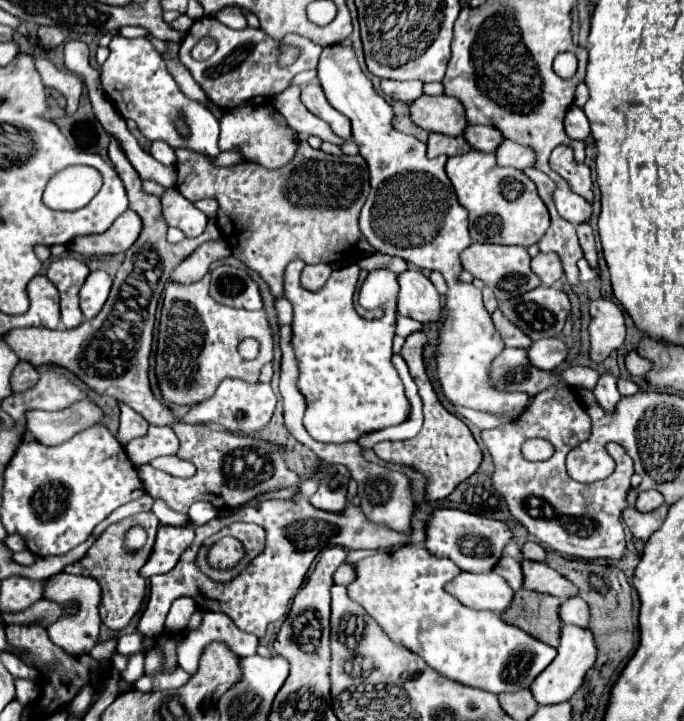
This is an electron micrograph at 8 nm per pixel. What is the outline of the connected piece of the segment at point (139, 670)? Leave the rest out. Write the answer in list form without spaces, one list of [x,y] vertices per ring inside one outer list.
[[[134,653],[134,659],[130,659],[126,671],[122,673],[122,679],[126,683],[134,683],[142,673],[144,673],[144,655],[142,653]]]

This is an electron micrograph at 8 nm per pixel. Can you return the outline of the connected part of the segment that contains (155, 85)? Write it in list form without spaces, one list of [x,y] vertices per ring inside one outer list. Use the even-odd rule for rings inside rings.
[[[114,35],[110,45],[110,55],[106,63],[100,67],[102,75],[102,87],[106,95],[114,101],[116,109],[122,113],[122,117],[134,119],[142,135],[150,141],[162,139],[176,147],[188,147],[192,151],[204,153],[208,157],[216,157],[220,153],[218,149],[218,119],[212,115],[212,111],[204,105],[200,105],[194,99],[188,99],[170,71],[166,69],[166,63],[162,55],[152,47],[148,39],[126,39],[122,35]],[[184,119],[184,125],[188,127],[188,135],[180,135],[176,129],[176,121]]]

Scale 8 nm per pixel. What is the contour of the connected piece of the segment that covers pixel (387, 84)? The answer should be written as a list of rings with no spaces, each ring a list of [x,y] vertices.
[[[418,79],[416,81],[382,81],[382,93],[404,103],[414,103],[418,97],[422,97],[424,95],[422,87],[424,83]]]

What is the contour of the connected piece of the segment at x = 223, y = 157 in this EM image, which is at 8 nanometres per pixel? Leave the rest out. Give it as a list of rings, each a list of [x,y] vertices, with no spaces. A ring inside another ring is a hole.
[[[232,150],[228,152],[221,152],[214,160],[214,165],[217,167],[227,167],[230,165],[235,165],[241,161],[241,154],[236,150]]]

